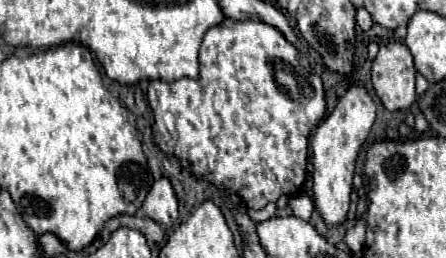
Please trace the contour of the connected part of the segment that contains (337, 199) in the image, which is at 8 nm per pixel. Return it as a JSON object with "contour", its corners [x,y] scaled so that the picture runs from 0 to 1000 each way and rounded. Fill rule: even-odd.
{"contour":[[[791,326],[800,341],[778,341],[778,357],[756,388],[751,426],[711,488],[697,519],[697,581],[702,581],[702,752],[706,752],[706,806],[724,837],[724,853],[742,868],[765,868],[778,845],[783,814],[783,760],[791,729],[791,674],[796,674],[796,620],[818,550],[836,473],[841,473],[841,395],[827,357],[809,326]]]}

